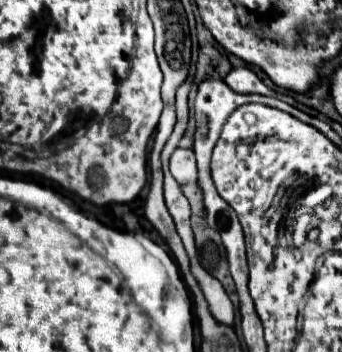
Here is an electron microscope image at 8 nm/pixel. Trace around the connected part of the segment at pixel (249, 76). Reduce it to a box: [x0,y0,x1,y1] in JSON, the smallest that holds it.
[225,67,267,95]

